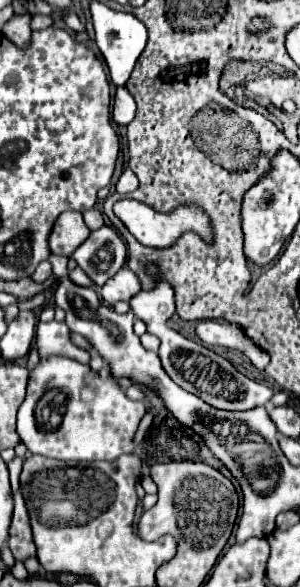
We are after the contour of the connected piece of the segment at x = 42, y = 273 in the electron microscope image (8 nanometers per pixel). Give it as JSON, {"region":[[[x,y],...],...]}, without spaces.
{"region":[[[44,260],[42,264],[38,264],[36,272],[32,274],[32,280],[34,280],[34,282],[38,282],[38,284],[42,284],[50,274],[52,274],[52,266],[50,266],[50,262],[48,262],[48,260]]]}

